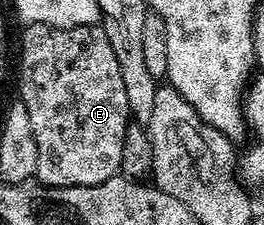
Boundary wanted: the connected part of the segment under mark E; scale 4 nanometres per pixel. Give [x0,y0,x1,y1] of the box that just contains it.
[18,22,131,186]

